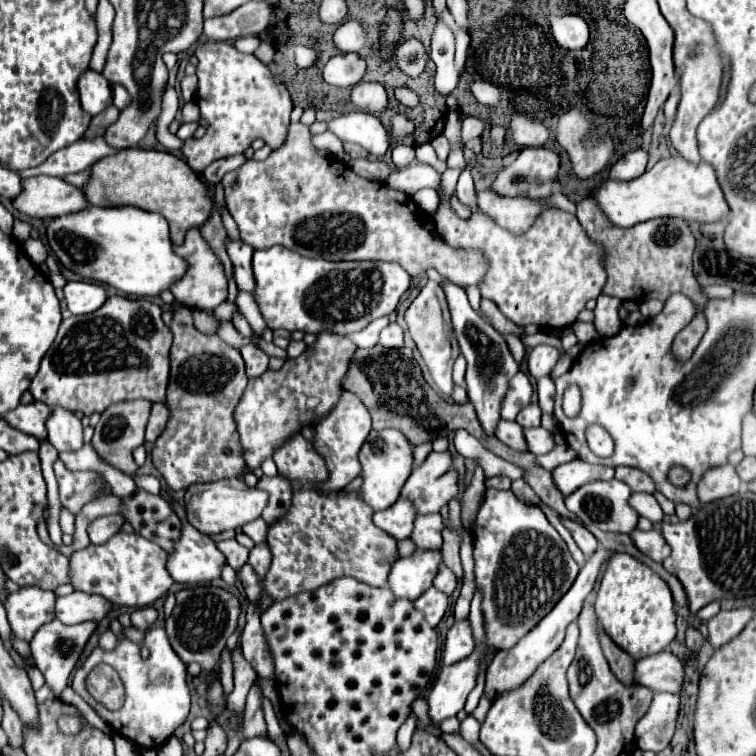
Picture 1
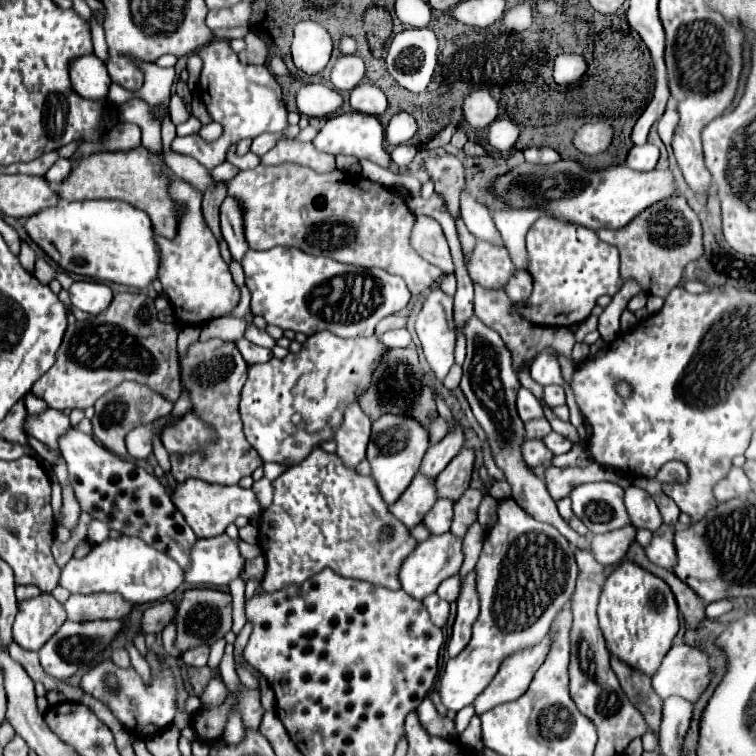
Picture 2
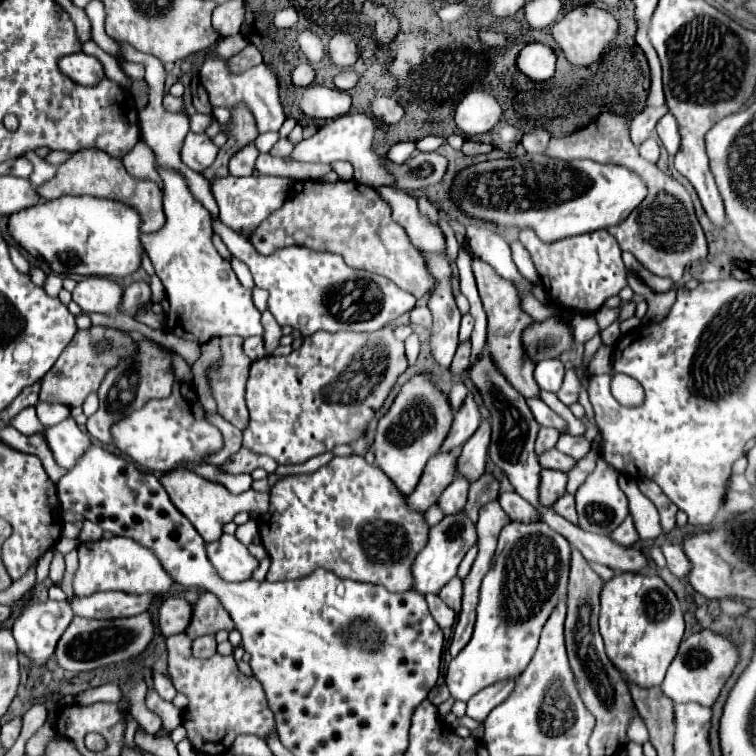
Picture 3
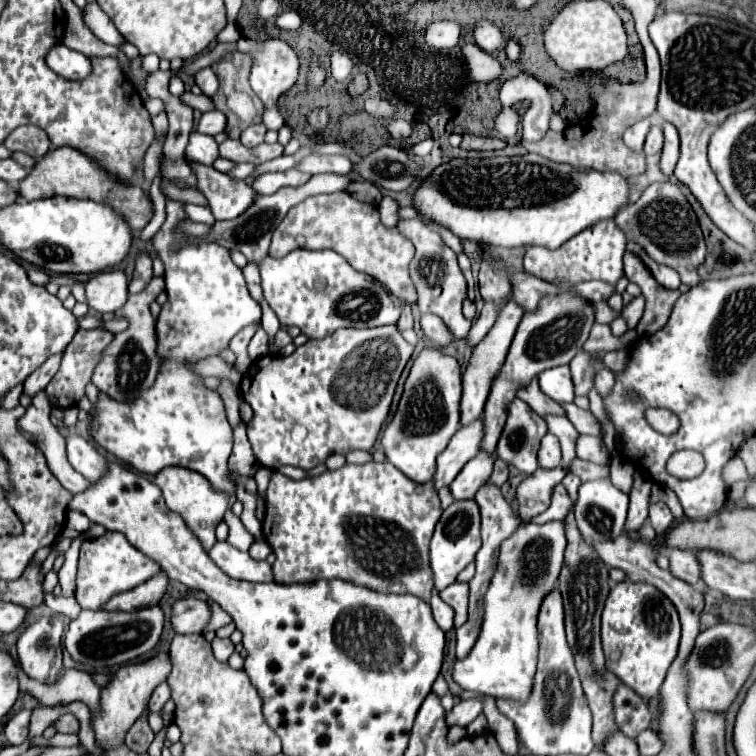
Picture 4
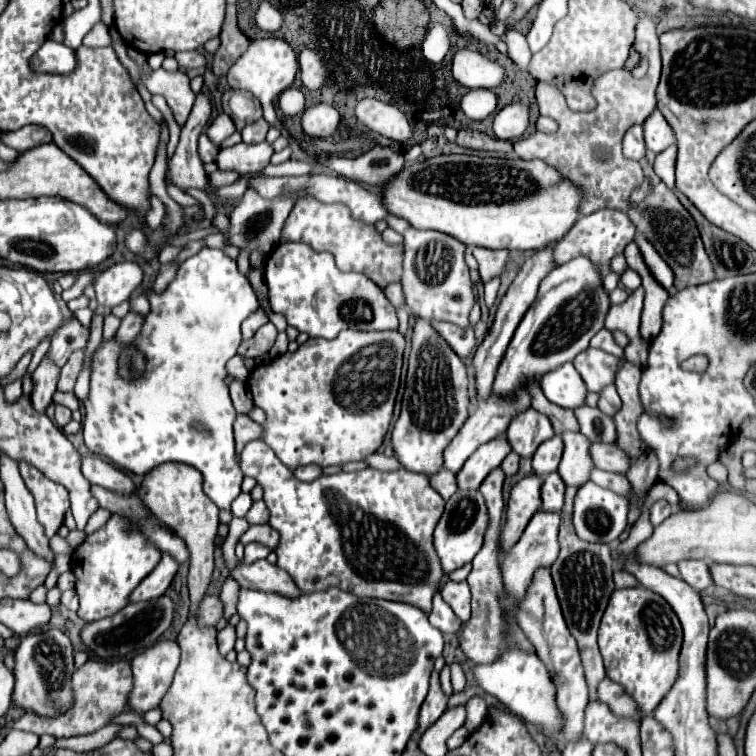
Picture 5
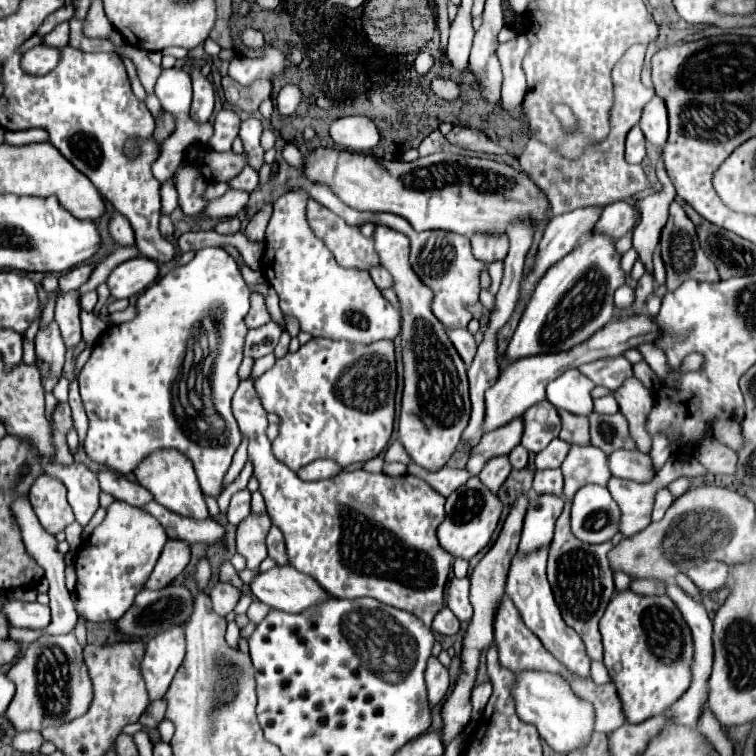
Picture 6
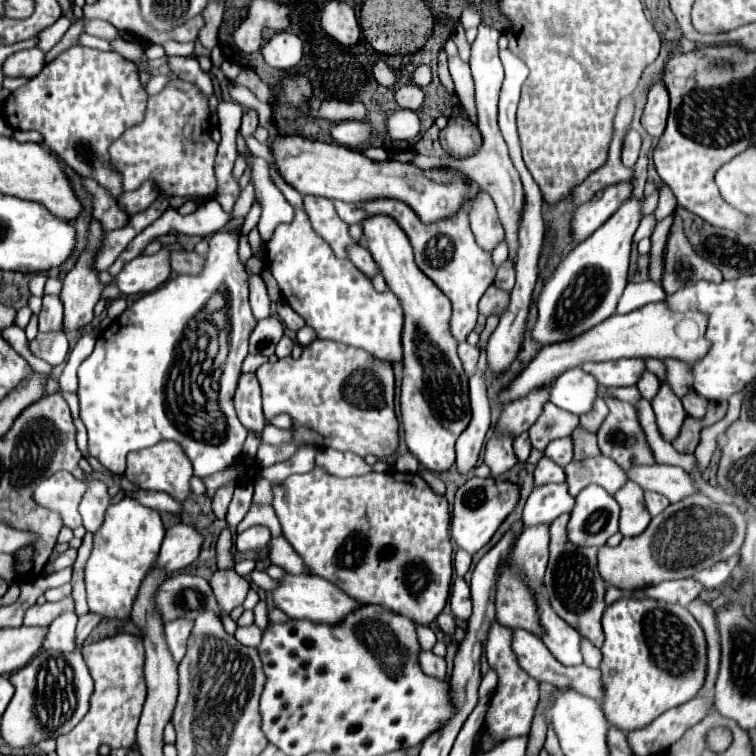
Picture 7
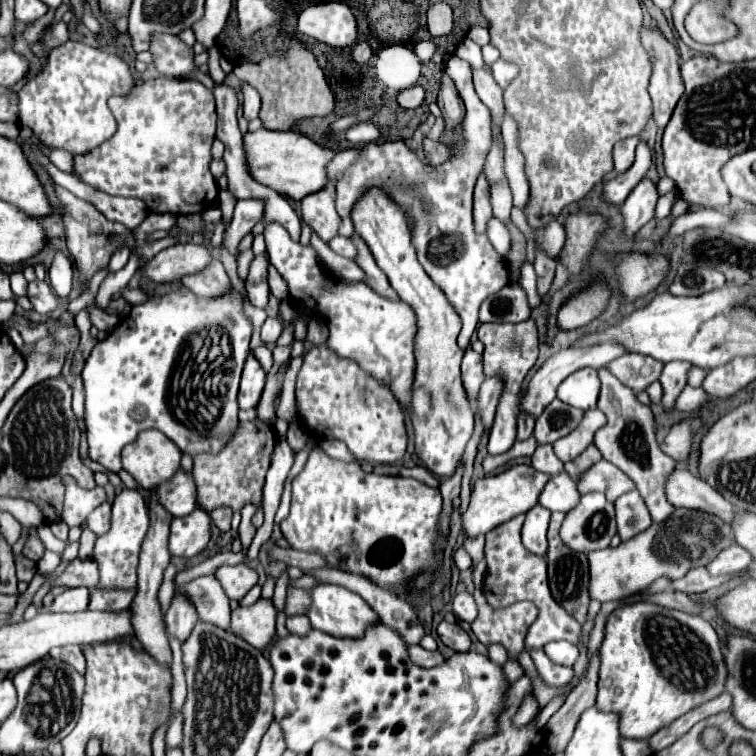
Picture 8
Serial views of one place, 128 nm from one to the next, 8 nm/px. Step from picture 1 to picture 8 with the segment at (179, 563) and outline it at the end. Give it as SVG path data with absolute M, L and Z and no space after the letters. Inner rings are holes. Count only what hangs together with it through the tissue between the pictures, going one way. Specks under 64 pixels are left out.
M320 584L312 590L312 606L306 616L310 618L312 628L338 638L360 638L364 636L368 626L380 624L380 616L364 602L362 596L348 592L346 588L340 588L336 584Z

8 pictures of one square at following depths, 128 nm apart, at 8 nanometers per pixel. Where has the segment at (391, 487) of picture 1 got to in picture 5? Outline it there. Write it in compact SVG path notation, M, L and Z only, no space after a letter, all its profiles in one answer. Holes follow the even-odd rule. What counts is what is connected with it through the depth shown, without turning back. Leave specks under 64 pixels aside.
M414 316L412 348L408 358L406 390L402 400L402 412L392 430L392 446L402 468L420 472L426 476L436 474L442 468L442 452L458 434L468 418L468 374L466 364L448 348L446 340L434 330L434 326Z

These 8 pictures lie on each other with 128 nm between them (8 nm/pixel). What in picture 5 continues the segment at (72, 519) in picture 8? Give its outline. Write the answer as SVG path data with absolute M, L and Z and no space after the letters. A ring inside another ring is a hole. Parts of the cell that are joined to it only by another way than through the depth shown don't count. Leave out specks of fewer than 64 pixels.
M20 462L20 474L26 488L32 492L36 502L38 520L42 522L46 536L52 538L64 522L64 516L70 508L68 490L52 480L48 480L38 468L32 468L28 462Z

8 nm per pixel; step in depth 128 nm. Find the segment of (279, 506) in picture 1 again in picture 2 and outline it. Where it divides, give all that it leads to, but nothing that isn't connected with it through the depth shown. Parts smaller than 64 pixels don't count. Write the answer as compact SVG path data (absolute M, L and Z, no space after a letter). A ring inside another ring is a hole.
M262 478L262 480L254 482L252 490L254 490L256 498L260 500L262 508L268 508L268 504L272 504L272 484L270 484L268 478Z

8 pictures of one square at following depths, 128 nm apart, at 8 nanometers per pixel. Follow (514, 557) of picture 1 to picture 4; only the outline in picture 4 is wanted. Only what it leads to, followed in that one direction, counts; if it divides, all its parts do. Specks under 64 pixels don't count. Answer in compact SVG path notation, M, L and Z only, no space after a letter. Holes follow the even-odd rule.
M564 522L522 524L500 548L496 574L484 598L484 624L472 652L454 666L454 680L464 690L474 690L492 698L512 698L526 702L532 694L538 656L536 616L544 596L556 586L556 576L564 564Z

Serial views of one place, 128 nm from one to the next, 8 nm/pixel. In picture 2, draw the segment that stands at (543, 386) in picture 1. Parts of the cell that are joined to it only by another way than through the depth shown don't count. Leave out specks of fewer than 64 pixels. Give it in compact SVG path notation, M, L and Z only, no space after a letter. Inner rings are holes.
M546 386L546 388L544 388L544 400L546 400L550 406L562 406L562 404L566 404L564 388L562 388L562 386Z

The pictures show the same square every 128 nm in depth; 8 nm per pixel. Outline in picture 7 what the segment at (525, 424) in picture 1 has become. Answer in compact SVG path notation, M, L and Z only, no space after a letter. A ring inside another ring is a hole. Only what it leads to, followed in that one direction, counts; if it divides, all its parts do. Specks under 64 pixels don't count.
M568 436L568 438L558 438L550 442L544 454L552 458L558 466L566 466L572 460L572 450L574 450L574 440Z

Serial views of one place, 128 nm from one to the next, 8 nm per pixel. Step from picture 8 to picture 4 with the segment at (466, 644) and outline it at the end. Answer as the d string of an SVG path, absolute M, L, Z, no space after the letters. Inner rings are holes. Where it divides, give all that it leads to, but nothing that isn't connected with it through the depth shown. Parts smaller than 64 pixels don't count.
M438 590L432 592L432 600L430 600L430 608L432 608L432 618L436 620L436 624L448 632L454 628L454 610L442 602L442 598L438 596Z

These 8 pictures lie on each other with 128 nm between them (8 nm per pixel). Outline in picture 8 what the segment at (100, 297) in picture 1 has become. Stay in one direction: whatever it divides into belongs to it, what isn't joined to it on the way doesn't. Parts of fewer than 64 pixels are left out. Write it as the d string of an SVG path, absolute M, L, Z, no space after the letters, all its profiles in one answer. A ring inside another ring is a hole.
M176 244L156 254L156 258L144 268L142 276L154 282L176 282L182 276L204 270L212 262L212 258L212 250L204 244Z

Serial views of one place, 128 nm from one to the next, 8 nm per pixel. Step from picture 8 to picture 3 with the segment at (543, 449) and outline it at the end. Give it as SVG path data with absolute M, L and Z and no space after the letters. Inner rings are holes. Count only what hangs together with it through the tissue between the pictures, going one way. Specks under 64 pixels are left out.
M504 492L504 494L500 494L498 502L500 502L500 506L504 508L504 512L506 512L512 520L516 520L516 522L536 522L536 520L540 520L538 510L536 510L534 506L530 506L530 504L528 504L520 494L516 494L516 492ZM564 494L562 498L556 500L556 504L552 504L552 510L560 516L564 516L568 522L576 524L578 516L576 516L576 508L574 508L574 496L572 494Z

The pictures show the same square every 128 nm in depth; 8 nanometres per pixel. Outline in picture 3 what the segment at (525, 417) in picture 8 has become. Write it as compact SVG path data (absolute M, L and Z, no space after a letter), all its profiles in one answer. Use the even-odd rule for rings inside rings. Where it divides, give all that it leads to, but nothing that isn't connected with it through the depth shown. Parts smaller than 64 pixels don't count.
M482 474L482 476L470 486L466 512L468 512L468 518L470 518L472 522L478 520L478 510L480 510L482 504L498 498L498 490L500 490L500 482L498 482L492 474Z

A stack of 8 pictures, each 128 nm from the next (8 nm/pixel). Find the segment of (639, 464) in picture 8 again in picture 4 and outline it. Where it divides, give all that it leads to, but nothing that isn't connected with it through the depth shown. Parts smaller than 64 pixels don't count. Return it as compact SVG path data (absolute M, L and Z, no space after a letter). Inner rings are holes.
M562 404L562 406L566 410L568 420L574 424L574 428L580 434L590 434L590 436L600 436L602 434L600 422L598 422L598 418L590 410L582 410L576 404ZM664 502L650 506L650 524L652 524L652 528L656 530L658 536L662 536L672 526L672 522L674 522L674 516Z

